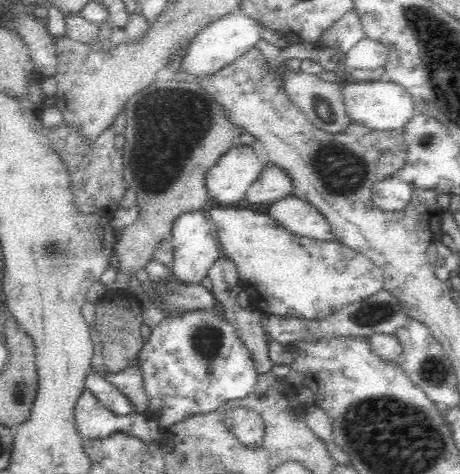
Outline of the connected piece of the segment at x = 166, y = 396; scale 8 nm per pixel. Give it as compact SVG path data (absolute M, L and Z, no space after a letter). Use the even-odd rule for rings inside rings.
M222 313L164 319L144 341L139 357L149 403L143 413L149 419L157 420L162 428L196 415L205 415L225 402L246 398L254 390L258 374L254 372L248 350L236 336L235 328L224 320Z

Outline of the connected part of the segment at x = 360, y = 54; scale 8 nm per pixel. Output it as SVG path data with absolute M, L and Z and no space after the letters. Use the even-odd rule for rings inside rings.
M364 37L358 40L348 52L345 52L343 68L346 70L376 68L376 66L383 66L389 55L389 48L385 44Z

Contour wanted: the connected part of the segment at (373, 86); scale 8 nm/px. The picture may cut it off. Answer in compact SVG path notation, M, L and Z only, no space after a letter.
M386 78L346 82L343 86L340 86L340 97L342 97L348 118L376 130L402 129L402 126L410 120L410 116L414 112L410 93L406 92L403 86Z

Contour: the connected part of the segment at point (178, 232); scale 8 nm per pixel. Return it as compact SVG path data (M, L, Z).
M201 211L181 214L173 224L171 242L173 245L173 258L170 270L180 285L193 287L208 276L209 268L220 256L220 243L215 224L206 220Z

